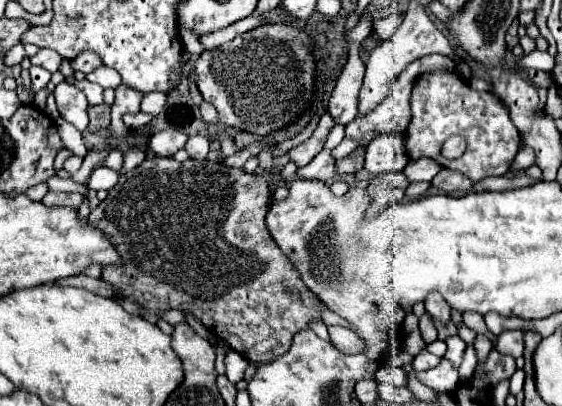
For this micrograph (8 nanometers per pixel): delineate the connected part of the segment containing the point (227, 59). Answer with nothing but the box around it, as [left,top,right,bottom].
[195,25,315,137]

